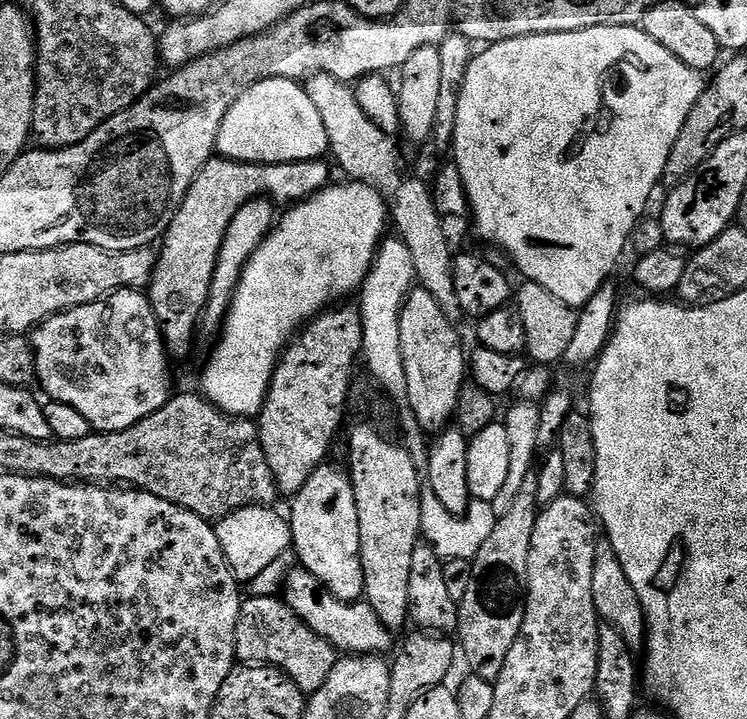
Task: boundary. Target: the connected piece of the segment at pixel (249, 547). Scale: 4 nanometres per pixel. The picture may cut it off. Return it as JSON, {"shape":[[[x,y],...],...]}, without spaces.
{"shape":[[[272,506],[243,508],[229,516],[223,516],[215,525],[222,554],[226,554],[226,562],[231,566],[237,581],[252,581],[270,562],[274,562],[282,553],[292,548],[291,523],[285,517],[283,520],[276,510]]]}

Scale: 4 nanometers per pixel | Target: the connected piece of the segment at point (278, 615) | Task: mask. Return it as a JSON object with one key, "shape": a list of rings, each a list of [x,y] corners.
{"shape":[[[249,595],[240,605],[238,630],[236,631],[236,658],[248,666],[271,666],[280,669],[306,694],[316,692],[330,678],[338,653],[330,642],[326,642],[283,599],[276,596]]]}

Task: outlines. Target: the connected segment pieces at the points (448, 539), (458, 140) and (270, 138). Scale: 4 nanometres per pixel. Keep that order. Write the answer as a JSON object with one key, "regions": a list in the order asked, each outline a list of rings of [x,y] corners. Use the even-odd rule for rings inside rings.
{"regions":[[[[419,426],[406,428],[400,434],[401,441],[413,459],[414,470],[418,473],[420,488],[420,505],[422,506],[420,519],[421,537],[425,543],[431,545],[440,558],[443,560],[472,560],[475,559],[478,550],[482,548],[482,543],[490,538],[491,531],[497,524],[494,508],[489,500],[472,500],[470,506],[463,517],[450,514],[445,510],[444,505],[439,501],[434,493],[430,481],[429,454],[430,446],[427,433],[424,433]]],[[[607,24],[573,32],[510,38],[506,42],[487,45],[480,51],[473,55],[470,70],[466,70],[466,86],[462,86],[462,94],[458,98],[458,122],[454,126],[450,149],[451,155],[456,155],[456,169],[462,174],[471,219],[476,219],[477,234],[482,239],[497,244],[495,247],[506,254],[509,261],[512,259],[516,263],[516,268],[524,275],[525,281],[550,290],[554,298],[562,298],[562,302],[579,310],[586,302],[590,302],[590,298],[594,298],[594,294],[598,294],[602,285],[609,283],[611,276],[608,275],[615,270],[636,223],[643,218],[656,183],[659,185],[663,181],[670,150],[674,150],[674,142],[678,142],[678,134],[682,134],[686,118],[690,118],[690,112],[705,90],[705,77],[686,66],[686,62],[674,58],[666,46],[654,42],[654,38],[650,38],[643,27],[634,24]]],[[[286,78],[258,82],[230,106],[218,130],[216,152],[223,159],[243,164],[285,164],[318,160],[328,152],[326,126],[322,126],[314,102],[310,102],[303,83]]]]}

